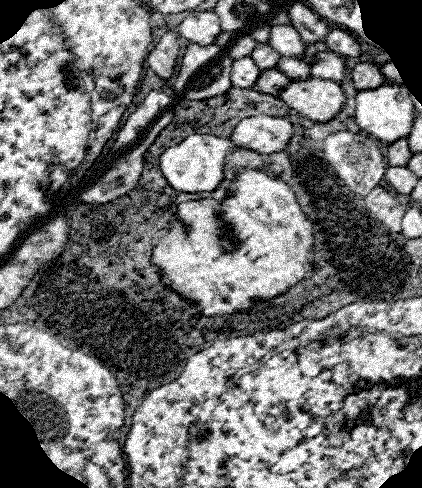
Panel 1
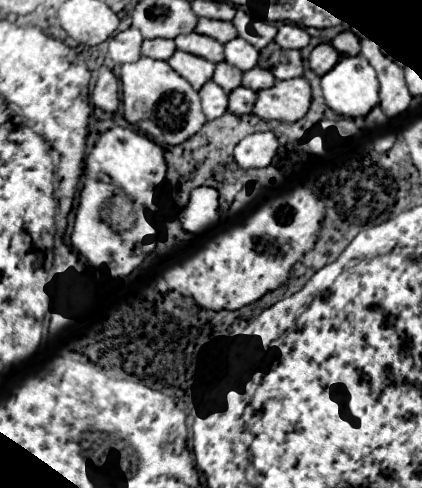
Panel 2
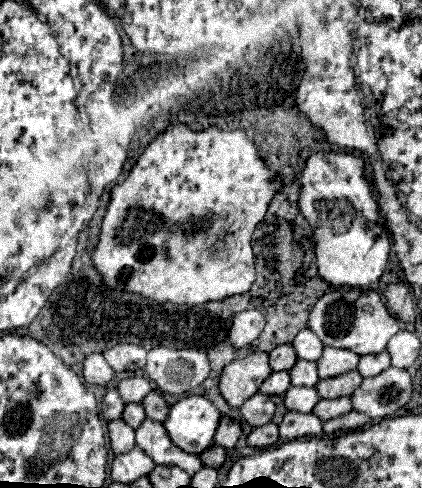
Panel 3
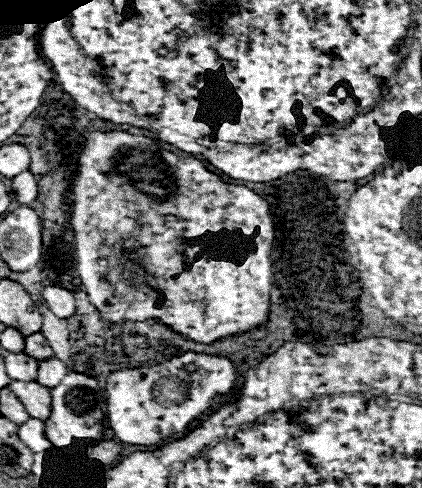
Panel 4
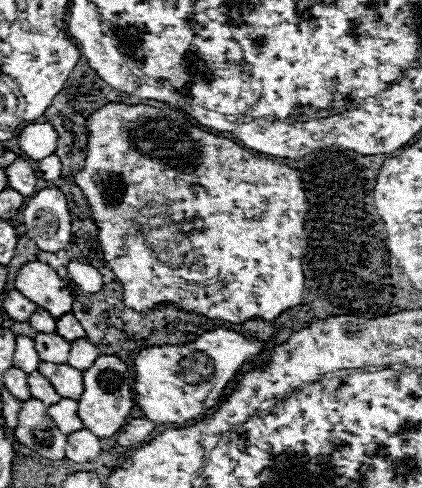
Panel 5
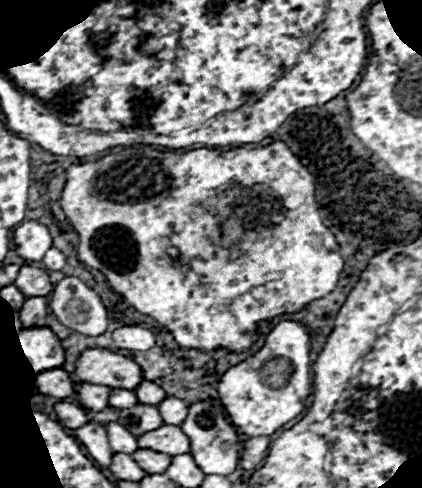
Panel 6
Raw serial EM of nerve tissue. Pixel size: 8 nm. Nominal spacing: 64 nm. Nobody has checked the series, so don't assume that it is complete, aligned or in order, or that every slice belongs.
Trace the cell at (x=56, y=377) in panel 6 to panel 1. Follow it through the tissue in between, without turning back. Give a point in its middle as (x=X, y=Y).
(x=369, y=75)

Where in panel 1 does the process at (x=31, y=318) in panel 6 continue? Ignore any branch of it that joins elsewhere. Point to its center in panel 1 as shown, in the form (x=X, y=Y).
(x=398, y=152)

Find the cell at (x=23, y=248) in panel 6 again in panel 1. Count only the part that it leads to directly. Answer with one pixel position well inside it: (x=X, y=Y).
(x=413, y=223)

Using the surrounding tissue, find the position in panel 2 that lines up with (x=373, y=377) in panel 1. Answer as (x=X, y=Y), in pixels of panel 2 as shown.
(x=399, y=301)

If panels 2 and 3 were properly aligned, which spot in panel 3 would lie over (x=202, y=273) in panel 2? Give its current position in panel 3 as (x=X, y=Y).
(x=192, y=163)

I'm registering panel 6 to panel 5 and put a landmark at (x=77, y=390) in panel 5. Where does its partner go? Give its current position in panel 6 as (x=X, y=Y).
(x=181, y=442)

